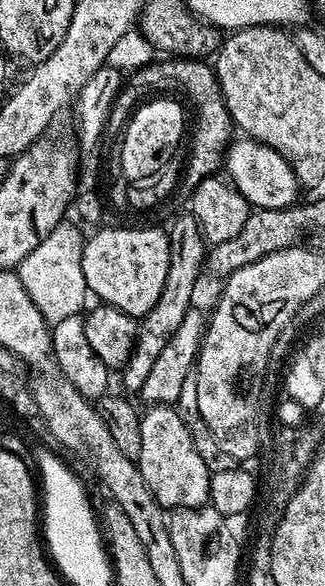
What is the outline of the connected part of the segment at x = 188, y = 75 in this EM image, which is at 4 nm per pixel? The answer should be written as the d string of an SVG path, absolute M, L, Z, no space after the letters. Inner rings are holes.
M173 56L153 60L143 67L137 68L138 91L142 97L151 95L185 95L194 107L192 111L192 137L190 147L187 146L187 158L183 165L183 173L175 190L166 199L165 208L176 209L180 204L187 204L192 192L200 181L213 178L225 162L226 149L234 137L233 115L227 109L222 87L213 66L204 63L198 57Z

